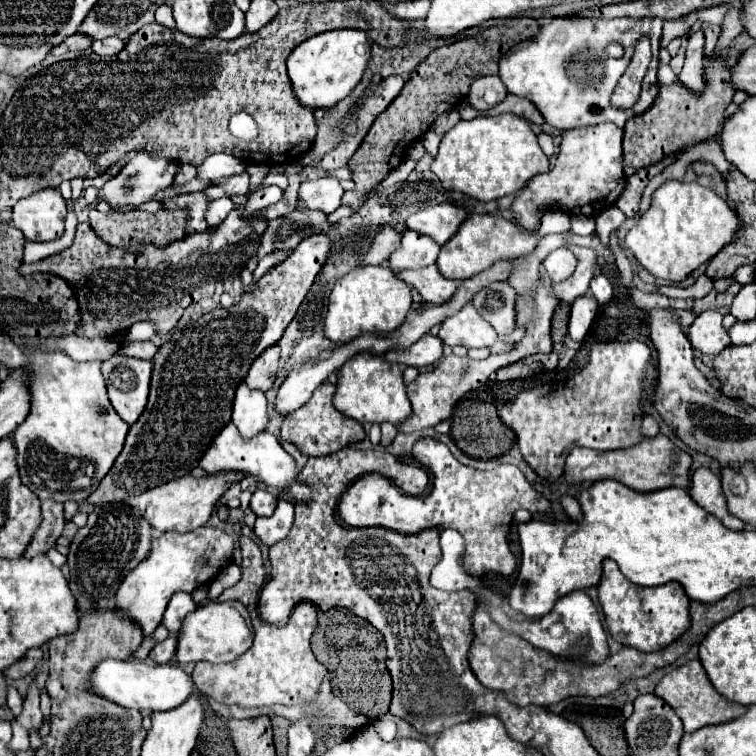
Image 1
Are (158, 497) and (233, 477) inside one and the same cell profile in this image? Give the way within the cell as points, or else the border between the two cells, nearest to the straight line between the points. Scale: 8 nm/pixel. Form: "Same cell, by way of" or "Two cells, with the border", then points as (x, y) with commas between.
Same cell, by way of (159, 498), (198, 492)

